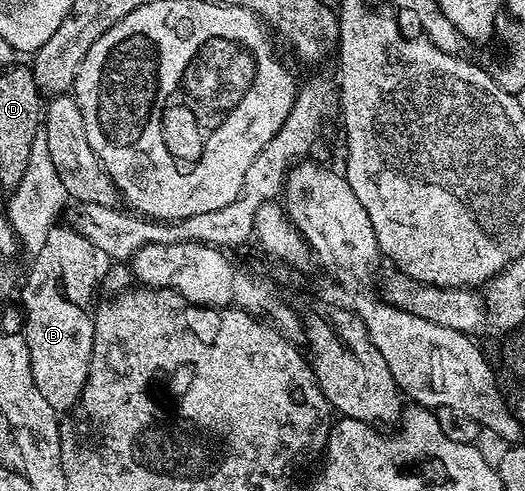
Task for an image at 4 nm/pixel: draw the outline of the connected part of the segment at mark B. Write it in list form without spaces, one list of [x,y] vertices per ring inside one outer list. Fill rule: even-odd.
[[[56,225],[49,229],[49,237],[45,241],[41,253],[30,260],[31,272],[27,275],[27,284],[23,287],[23,319],[27,322],[25,341],[29,345],[29,357],[33,365],[33,381],[37,381],[37,389],[41,389],[45,401],[53,405],[56,413],[67,413],[78,403],[85,389],[85,381],[89,377],[89,361],[93,353],[93,302],[95,287],[101,283],[101,256],[89,240],[77,233],[70,225]]]

